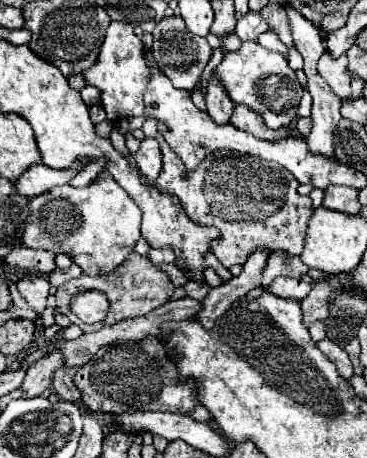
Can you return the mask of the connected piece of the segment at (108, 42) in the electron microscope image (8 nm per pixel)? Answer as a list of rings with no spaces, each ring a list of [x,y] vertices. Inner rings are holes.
[[[120,21],[110,23],[94,67],[82,71],[80,75],[84,77],[86,85],[92,85],[100,91],[100,101],[110,121],[118,121],[124,117],[126,119],[140,117],[144,113],[142,91],[146,87],[146,79],[150,77],[150,71],[144,57],[144,45],[134,35],[134,29],[130,23],[120,23]]]

